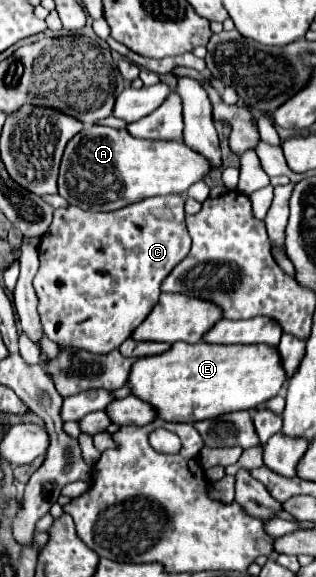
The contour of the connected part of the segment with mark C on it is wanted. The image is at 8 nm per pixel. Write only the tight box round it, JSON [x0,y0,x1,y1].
[33,195,191,353]

